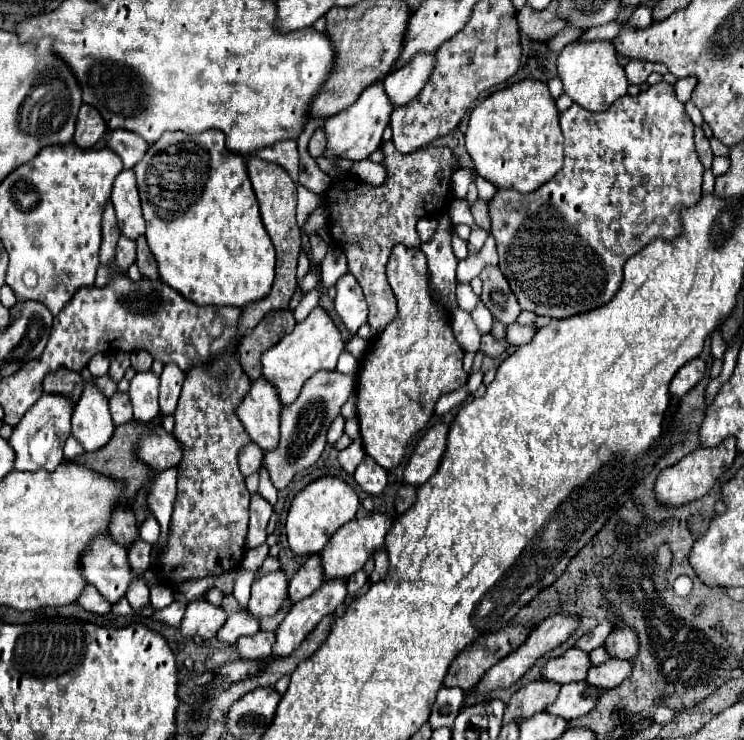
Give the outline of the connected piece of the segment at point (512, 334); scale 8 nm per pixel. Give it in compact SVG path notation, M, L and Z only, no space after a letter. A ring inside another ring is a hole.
M511 324L507 328L507 340L515 346L527 344L531 340L531 336L535 336L535 332L537 332L537 328L533 324L525 324L525 326L523 324Z

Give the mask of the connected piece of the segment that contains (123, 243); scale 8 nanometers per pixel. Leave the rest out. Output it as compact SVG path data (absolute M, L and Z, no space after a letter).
M121 236L115 252L117 252L115 254L115 270L117 272L127 272L129 266L135 262L135 242L129 240L127 236Z

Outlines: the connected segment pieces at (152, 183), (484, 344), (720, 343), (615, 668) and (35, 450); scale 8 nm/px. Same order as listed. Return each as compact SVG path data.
M205 130L201 134L179 134L179 138L173 142L173 132L167 132L159 142L155 142L149 152L143 156L141 162L137 162L133 166L133 172L137 176L137 188L139 188L139 196L141 196L141 206L143 206L143 218L147 224L147 244L151 254L155 256L157 262L157 270L159 270L159 278L171 286L173 290L177 290L179 294L183 294L183 298L195 302L197 306L245 306L247 302L255 302L265 298L271 292L273 286L273 276L275 276L275 250L273 244L269 240L269 234L261 222L261 214L259 214L259 204L255 198L255 192L251 188L251 180L247 176L247 168L245 168L245 158L241 154L231 154L231 150L225 148L225 138L219 130Z
M483 334L483 338L481 338L481 350L483 350L487 356L497 358L497 356L501 356L507 348L509 348L509 342L507 342L507 340L497 340L497 338L493 338L491 334Z
M717 326L715 332L711 334L711 354L713 358L723 358L723 352L725 352L725 340L721 338L719 326Z
M609 658L607 662L603 662L599 666L591 666L585 682L603 690L609 686L619 686L629 674L631 674L631 662L629 660Z
M43 394L37 404L33 404L23 420L13 428L11 438L7 444L15 452L15 466L13 470L25 470L33 472L37 468L45 468L47 472L53 472L65 458L63 458L63 446L69 436L69 418L71 418L71 402L65 396L57 394Z

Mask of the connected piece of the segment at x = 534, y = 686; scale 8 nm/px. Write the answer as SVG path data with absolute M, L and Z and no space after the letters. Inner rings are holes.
M535 680L517 690L505 706L505 724L531 718L537 712L543 712L547 704L555 702L559 694L559 684Z

